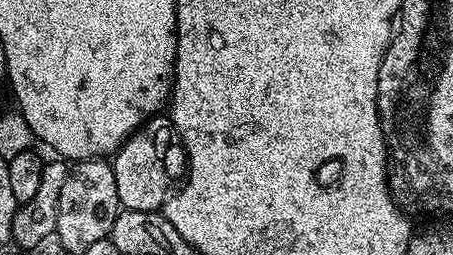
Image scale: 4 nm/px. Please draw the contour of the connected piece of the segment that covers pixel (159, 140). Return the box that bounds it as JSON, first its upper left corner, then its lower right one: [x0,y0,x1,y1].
[110,116,188,211]

